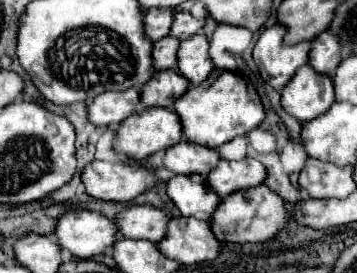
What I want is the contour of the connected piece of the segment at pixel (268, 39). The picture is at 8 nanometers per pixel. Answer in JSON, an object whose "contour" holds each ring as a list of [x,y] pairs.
{"contour":[[[280,24],[266,28],[260,34],[252,52],[260,76],[274,90],[282,90],[292,80],[296,70],[308,62],[308,50],[310,50],[310,42],[284,46],[282,36],[284,28]]]}

